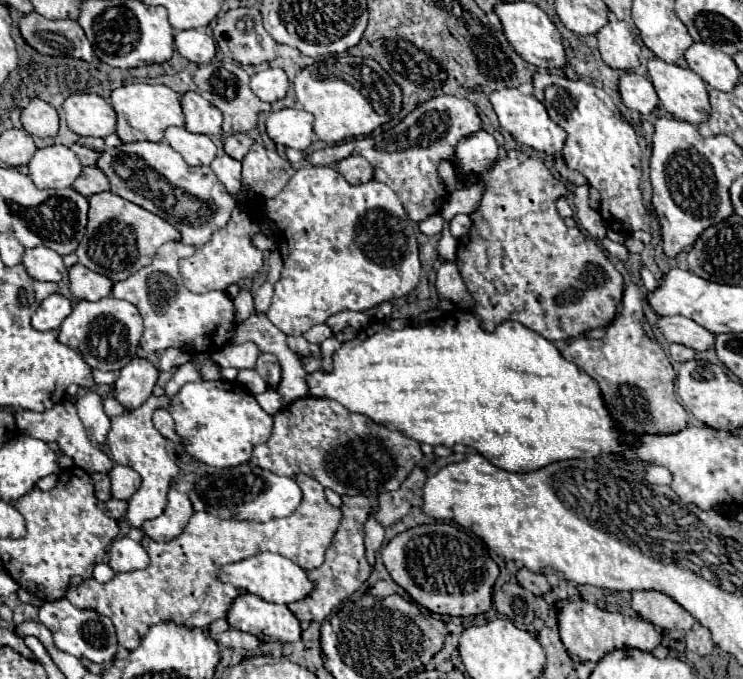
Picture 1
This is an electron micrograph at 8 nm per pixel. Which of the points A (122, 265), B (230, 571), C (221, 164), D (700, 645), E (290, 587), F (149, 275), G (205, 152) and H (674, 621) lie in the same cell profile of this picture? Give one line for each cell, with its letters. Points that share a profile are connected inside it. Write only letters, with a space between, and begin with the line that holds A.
A
B E
C
D
F
G
H

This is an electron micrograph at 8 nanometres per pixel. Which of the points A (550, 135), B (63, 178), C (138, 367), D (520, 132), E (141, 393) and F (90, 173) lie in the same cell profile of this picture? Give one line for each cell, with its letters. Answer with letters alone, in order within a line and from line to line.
A D
B
C E
F

